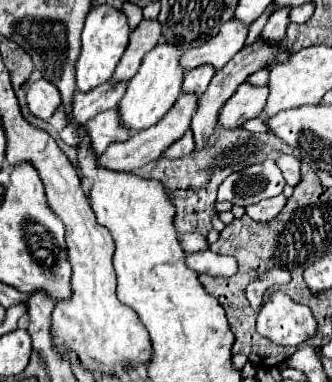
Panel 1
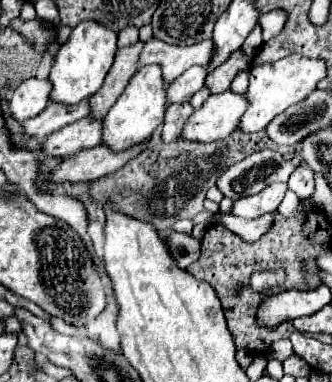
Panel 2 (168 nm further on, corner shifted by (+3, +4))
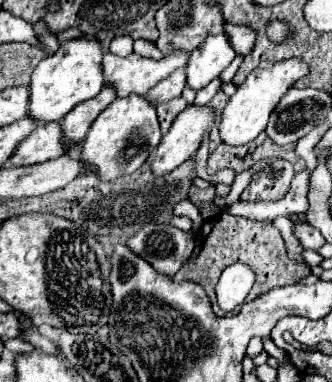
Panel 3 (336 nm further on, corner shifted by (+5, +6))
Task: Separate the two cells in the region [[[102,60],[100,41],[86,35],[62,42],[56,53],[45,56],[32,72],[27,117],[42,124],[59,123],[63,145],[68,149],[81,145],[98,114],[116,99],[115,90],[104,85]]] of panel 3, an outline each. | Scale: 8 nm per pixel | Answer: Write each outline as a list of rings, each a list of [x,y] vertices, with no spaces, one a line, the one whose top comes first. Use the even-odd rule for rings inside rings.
[[[93,36],[62,42],[56,53],[45,56],[32,72],[27,117],[42,124],[60,123],[77,104],[98,96],[104,87],[102,60],[103,47]]]
[[[104,85],[98,96],[77,104],[63,120],[60,120],[63,145],[68,149],[72,149],[71,146],[74,146],[74,149],[78,148],[98,114],[115,99],[115,90]]]

